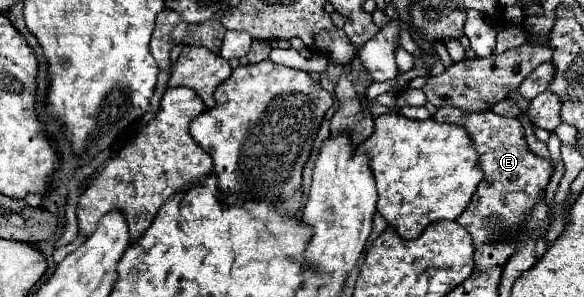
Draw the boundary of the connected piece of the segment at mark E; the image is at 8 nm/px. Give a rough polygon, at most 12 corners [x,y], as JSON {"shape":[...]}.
{"shape":[[443,106],[485,176],[455,222],[483,244],[517,240],[553,164],[517,118]]}

